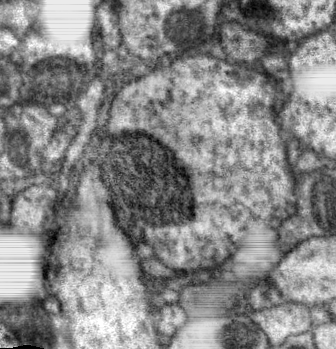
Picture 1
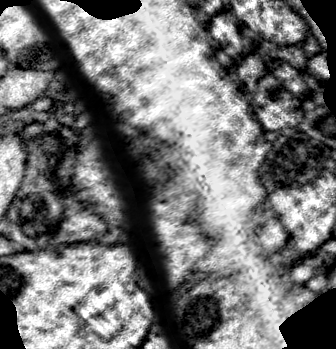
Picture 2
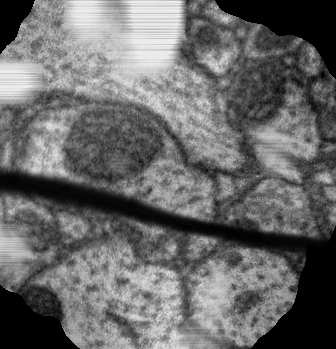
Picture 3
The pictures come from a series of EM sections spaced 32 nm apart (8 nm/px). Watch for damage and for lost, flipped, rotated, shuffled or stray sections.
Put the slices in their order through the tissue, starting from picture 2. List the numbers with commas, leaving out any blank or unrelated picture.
2, 3, 1

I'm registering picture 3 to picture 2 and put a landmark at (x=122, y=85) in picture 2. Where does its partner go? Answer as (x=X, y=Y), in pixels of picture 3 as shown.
(x=59, y=84)

